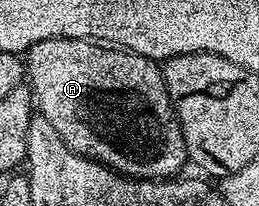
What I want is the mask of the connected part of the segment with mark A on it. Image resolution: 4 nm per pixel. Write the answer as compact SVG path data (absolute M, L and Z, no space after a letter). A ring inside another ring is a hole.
M64 37L61 39L45 39L41 43L34 45L32 49L27 50L25 54L25 77L29 82L34 104L37 106L38 116L49 119L49 123L53 123L53 131L57 131L57 135L61 135L64 143L75 153L80 153L82 157L91 157L95 161L100 161L108 169L114 169L115 172L122 173L124 177L132 179L142 179L144 181L170 179L184 172L183 165L188 164L185 139L181 135L181 127L175 119L171 100L163 82L163 70L150 57L142 57L118 47L108 47L106 44L96 43L90 39L86 41L65 39Z

